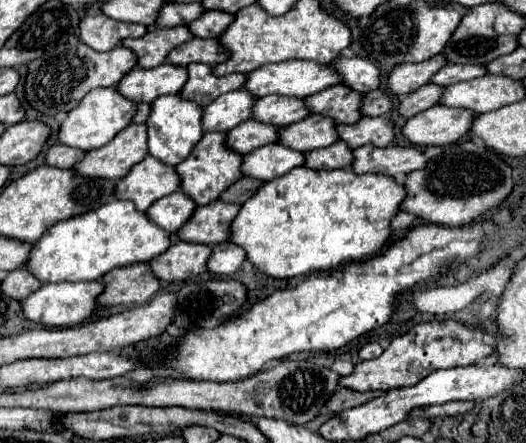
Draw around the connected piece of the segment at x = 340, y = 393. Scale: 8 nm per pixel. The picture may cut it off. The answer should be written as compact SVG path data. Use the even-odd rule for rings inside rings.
M339 388L335 390L335 394L331 396L331 400L327 402L327 408L333 410L335 414L347 410L347 408L355 408L355 406L361 406L373 398L379 398L383 396L385 392L357 392L357 390L349 390L349 388Z

